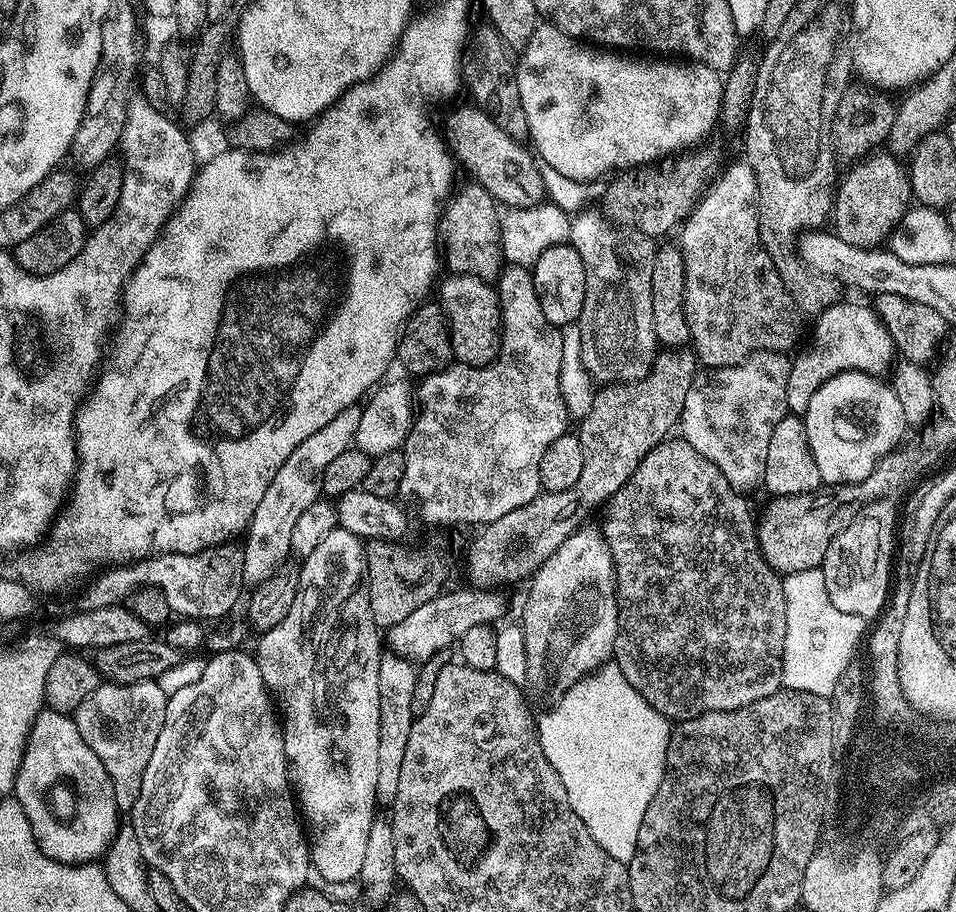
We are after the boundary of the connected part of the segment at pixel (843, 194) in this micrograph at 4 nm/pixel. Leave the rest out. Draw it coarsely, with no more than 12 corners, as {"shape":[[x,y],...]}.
{"shape":[[872,154],[834,192],[837,238],[879,249],[914,200],[909,169]]}

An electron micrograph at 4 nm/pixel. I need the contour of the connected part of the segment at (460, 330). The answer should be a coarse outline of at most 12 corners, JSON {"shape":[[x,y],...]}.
{"shape":[[448,274],[438,304],[451,355],[483,368],[500,351],[497,289]]}

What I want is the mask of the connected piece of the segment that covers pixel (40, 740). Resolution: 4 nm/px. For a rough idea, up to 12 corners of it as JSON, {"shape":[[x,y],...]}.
{"shape":[[37,714],[16,775],[42,854],[99,861],[110,774],[71,715]]}

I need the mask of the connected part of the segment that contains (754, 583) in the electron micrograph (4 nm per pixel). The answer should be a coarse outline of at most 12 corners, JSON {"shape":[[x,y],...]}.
{"shape":[[683,438],[602,525],[626,682],[669,722],[784,682],[784,581]]}

